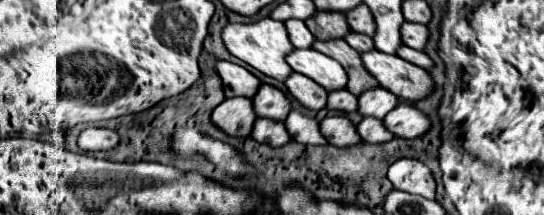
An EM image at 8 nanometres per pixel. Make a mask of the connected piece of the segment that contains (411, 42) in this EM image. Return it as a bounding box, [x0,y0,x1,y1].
[401,22,427,50]

